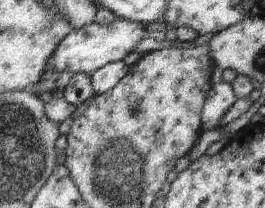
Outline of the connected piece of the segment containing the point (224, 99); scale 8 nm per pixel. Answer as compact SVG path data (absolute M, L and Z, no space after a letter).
M224 81L214 83L207 94L201 112L203 130L220 128L223 116L236 101L237 96L230 84Z

